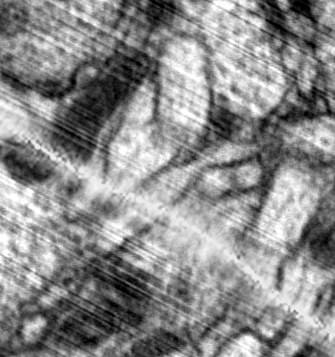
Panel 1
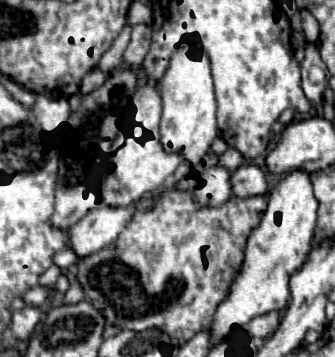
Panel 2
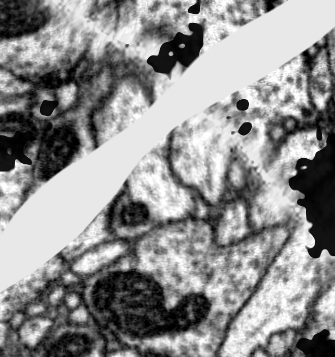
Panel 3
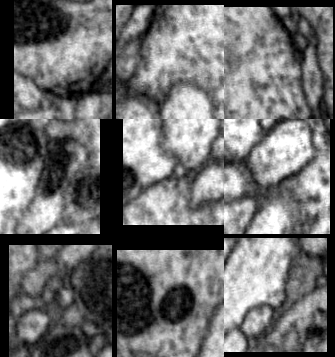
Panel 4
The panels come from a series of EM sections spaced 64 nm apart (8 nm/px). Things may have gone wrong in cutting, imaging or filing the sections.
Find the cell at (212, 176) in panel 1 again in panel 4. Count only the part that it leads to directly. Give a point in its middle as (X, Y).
(210, 188)

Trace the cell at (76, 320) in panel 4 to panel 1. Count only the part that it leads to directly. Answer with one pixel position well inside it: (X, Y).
(90, 290)

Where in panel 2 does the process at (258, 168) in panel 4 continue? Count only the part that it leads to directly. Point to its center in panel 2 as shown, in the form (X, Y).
(308, 146)

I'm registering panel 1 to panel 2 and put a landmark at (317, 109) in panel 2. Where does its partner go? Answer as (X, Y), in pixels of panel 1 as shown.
(310, 105)

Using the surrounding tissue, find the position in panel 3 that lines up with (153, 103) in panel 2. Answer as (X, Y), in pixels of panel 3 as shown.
(146, 91)

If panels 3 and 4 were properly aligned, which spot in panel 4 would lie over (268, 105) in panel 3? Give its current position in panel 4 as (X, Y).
(260, 104)

